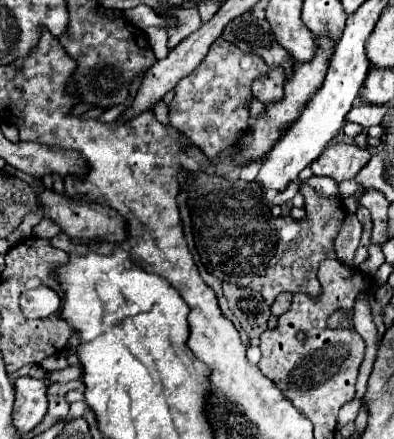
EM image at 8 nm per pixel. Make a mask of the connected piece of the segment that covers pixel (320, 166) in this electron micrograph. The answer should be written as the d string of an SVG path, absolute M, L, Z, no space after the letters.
M334 143L324 149L324 153L310 165L314 175L332 177L334 181L354 179L356 173L368 163L370 153L356 145Z

